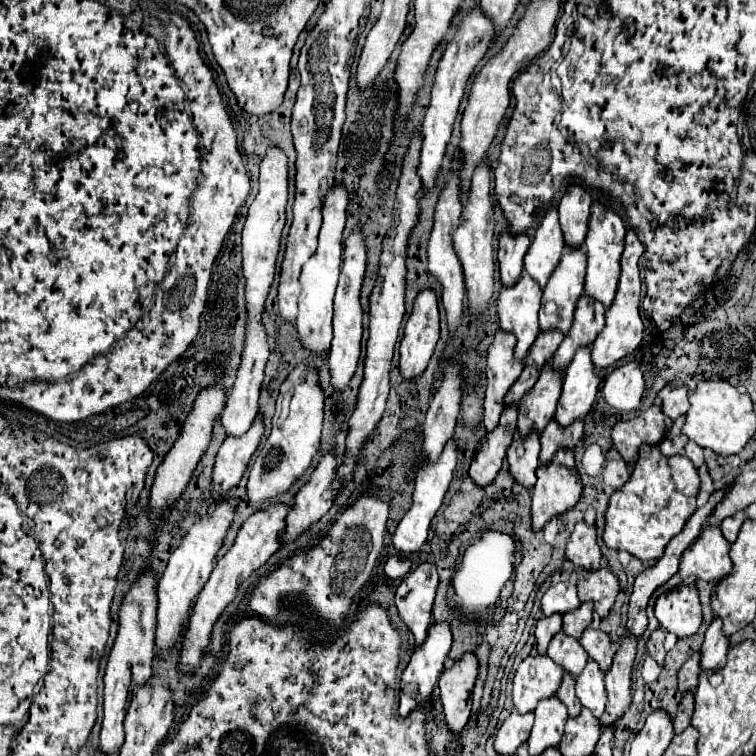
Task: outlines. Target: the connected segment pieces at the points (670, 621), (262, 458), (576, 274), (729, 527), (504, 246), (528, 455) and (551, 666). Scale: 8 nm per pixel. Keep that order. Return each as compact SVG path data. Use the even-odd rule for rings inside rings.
M680 584L658 596L654 610L660 626L678 638L692 636L702 624L698 590L694 584Z
M304 364L296 366L286 378L286 382L280 386L276 414L272 420L272 432L266 438L260 456L256 458L250 470L248 486L246 486L248 502L256 502L256 504L270 502L270 498L288 492L290 486L310 468L312 458L320 450L322 406L324 406L324 394L318 384L316 372L306 368Z
M566 248L566 252L560 258L560 264L556 266L548 284L544 286L542 310L540 310L540 330L542 332L560 330L562 334L568 334L568 330L572 326L572 320L574 320L576 302L580 300L582 290L584 290L584 276L586 276L586 254L584 254L584 250Z
M740 510L734 516L724 518L720 526L704 526L698 540L682 554L680 570L678 570L682 580L684 582L692 578L720 580L722 576L730 574L732 570L730 542L736 540L744 520L746 520L746 512Z
M502 234L498 250L498 266L504 286L514 286L520 280L528 246L530 246L528 234Z
M516 434L508 450L508 464L512 478L524 488L534 488L536 484L536 470L540 466L538 454L540 454L538 434L530 434L530 438L518 438Z
M548 654L526 656L514 674L514 688L512 688L514 708L520 714L532 712L542 698L554 696L554 692L560 686L562 674L564 674L562 666L558 666L552 658L548 658Z

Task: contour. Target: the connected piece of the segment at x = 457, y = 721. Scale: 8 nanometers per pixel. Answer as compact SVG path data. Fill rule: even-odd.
M464 654L460 662L442 672L438 682L446 724L452 732L462 732L470 718L470 692L478 674L478 660L474 654Z

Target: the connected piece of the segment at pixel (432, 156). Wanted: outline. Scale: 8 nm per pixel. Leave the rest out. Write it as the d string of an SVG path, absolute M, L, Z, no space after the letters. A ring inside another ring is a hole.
M474 8L470 14L464 16L464 20L460 22L458 32L454 34L454 38L450 38L446 52L438 64L436 70L436 82L432 88L432 98L430 98L430 106L426 110L424 122L422 122L422 152L420 152L420 164L418 164L418 176L422 180L422 188L424 190L432 190L438 178L438 172L442 168L442 160L448 148L448 142L452 138L452 128L456 122L456 114L460 108L460 102L464 98L464 90L466 84L472 76L472 70L480 64L480 60L486 54L486 46L488 40L492 38L492 26L490 20L482 14L480 8Z

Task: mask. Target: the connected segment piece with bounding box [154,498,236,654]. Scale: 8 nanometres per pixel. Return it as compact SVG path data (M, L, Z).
M224 498L222 502L218 502L218 506L214 506L214 510L206 518L198 520L188 530L182 544L172 552L166 572L158 580L158 590L156 590L158 592L158 618L156 618L158 626L156 626L154 650L158 654L168 654L176 646L178 638L182 636L184 622L188 620L188 616L192 612L192 602L200 594L200 590L204 588L206 580L210 578L210 574L214 570L214 558L216 558L216 554L224 542L226 530L234 518L234 506L236 506L236 502L230 498Z

